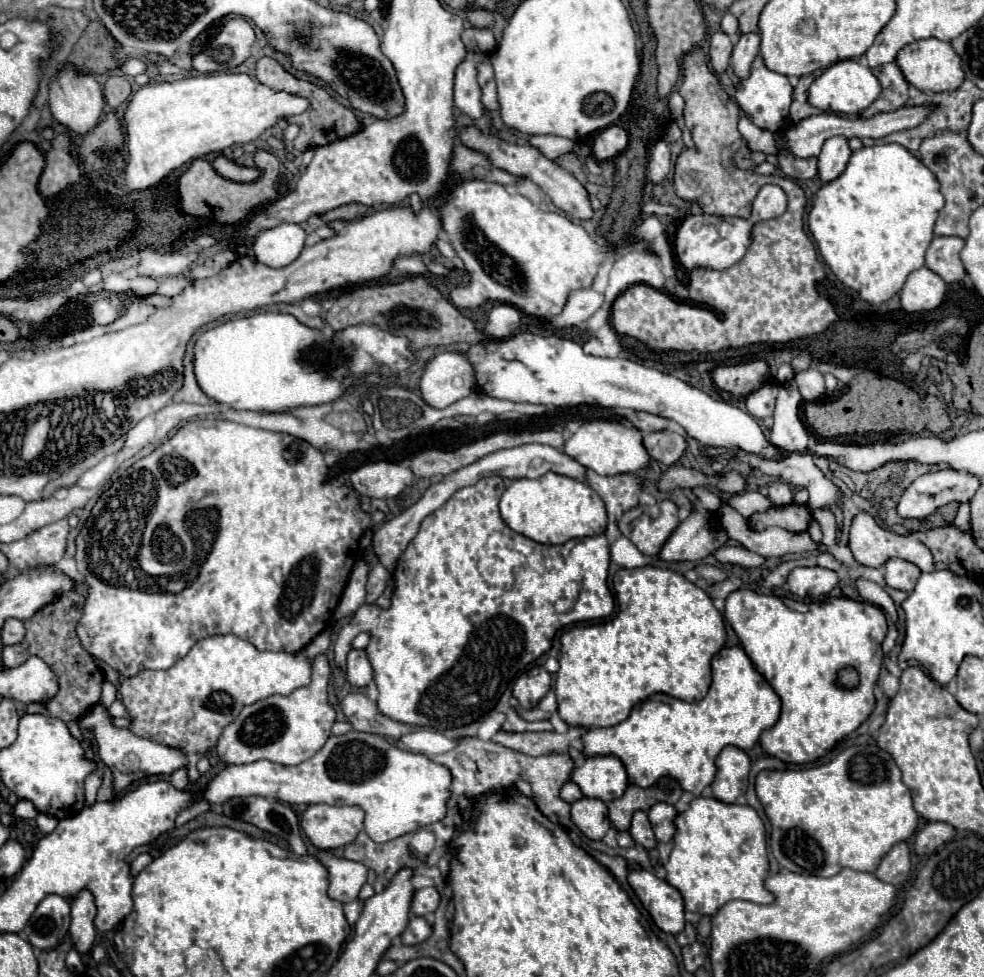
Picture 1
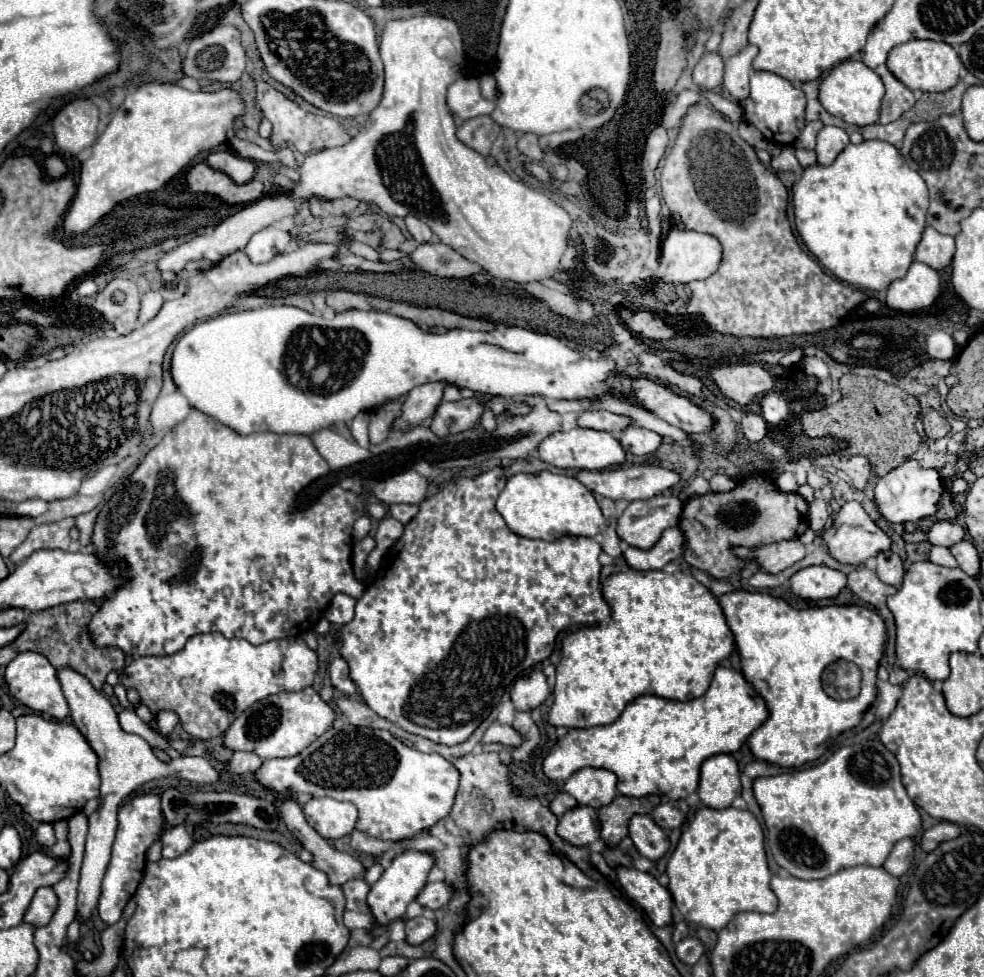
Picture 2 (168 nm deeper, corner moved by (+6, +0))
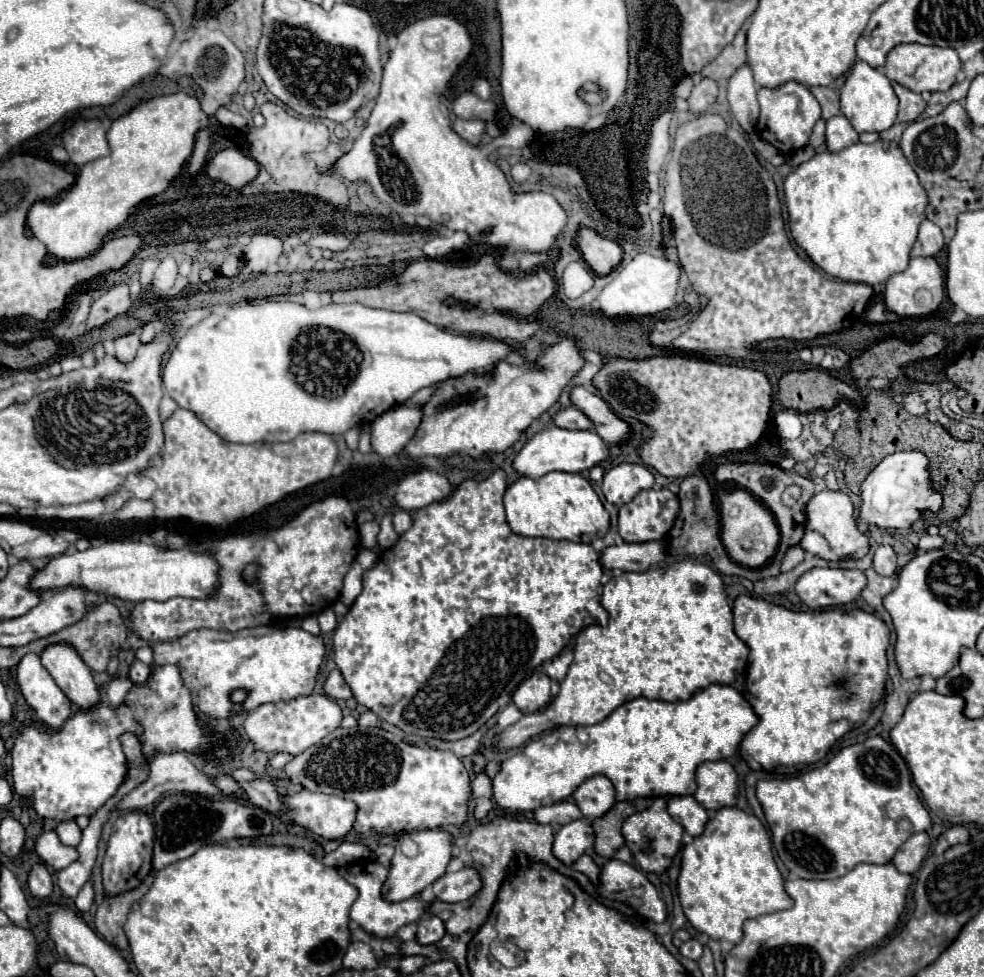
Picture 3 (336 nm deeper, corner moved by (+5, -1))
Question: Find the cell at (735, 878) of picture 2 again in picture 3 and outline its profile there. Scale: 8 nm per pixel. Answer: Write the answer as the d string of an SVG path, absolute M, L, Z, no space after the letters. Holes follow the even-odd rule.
M739 807L719 809L705 831L681 851L677 893L685 917L711 939L741 941L743 921L789 909L791 897L783 889L783 877L771 853L771 839L763 823Z

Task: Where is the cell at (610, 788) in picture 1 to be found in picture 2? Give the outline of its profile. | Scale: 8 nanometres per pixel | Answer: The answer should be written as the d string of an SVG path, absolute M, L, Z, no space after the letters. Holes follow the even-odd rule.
M582 768L568 778L562 790L572 794L578 804L588 804L598 810L616 798L616 774L610 770Z

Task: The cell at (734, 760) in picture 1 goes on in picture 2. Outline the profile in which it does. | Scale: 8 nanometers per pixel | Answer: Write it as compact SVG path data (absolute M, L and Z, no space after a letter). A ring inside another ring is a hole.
M718 754L700 766L698 796L708 808L728 808L740 794L740 770L730 754Z

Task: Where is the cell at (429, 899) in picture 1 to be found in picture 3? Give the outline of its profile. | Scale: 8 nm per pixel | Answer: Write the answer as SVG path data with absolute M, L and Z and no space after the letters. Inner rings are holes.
M461 869L457 873L445 873L433 883L435 899L443 903L459 903L467 901L481 887L481 879L475 869Z

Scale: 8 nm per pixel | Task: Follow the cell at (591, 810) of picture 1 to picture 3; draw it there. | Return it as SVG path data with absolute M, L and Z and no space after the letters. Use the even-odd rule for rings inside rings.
M581 817L559 829L559 833L555 835L555 841L553 841L553 853L557 859L571 865L589 847L593 847L593 843L595 843L595 833L593 833L591 821Z

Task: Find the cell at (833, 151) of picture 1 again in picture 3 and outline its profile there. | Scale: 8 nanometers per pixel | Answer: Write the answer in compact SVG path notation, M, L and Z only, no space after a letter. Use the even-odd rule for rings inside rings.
M831 117L827 121L827 129L825 129L825 143L827 143L827 151L829 153L839 153L841 149L857 143L857 131L849 125L849 121L845 117Z

